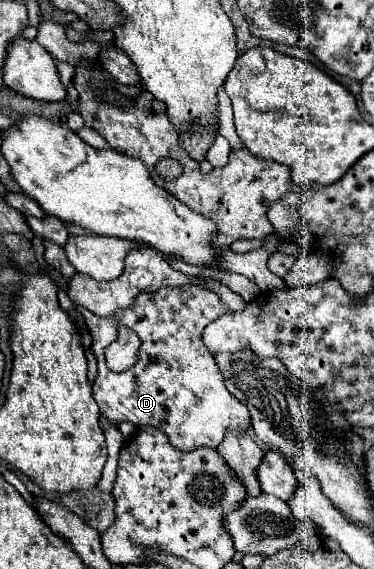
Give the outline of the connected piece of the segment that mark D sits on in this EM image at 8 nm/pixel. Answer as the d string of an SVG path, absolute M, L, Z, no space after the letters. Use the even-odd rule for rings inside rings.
M196 283L140 293L132 307L106 319L88 313L84 307L78 307L78 311L90 329L92 351L98 359L98 377L92 387L94 401L112 425L128 421L134 427L156 427L166 433L176 449L182 451L190 451L200 445L216 449L228 429L248 429L250 415L246 405L224 387L224 377L202 343L204 327L216 321L216 317L228 313L224 303L216 293L208 291L208 287ZM118 325L126 325L142 341L138 363L122 373L110 371L104 361L104 349L118 339Z

